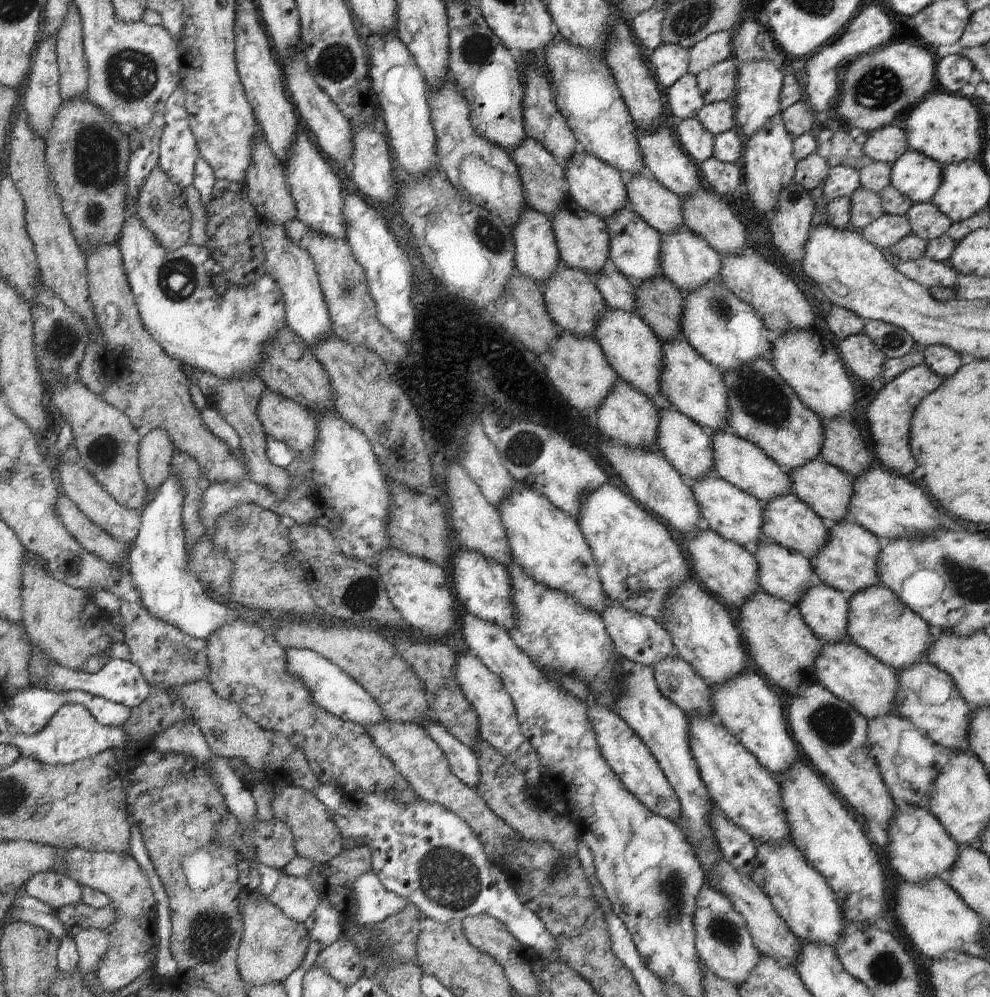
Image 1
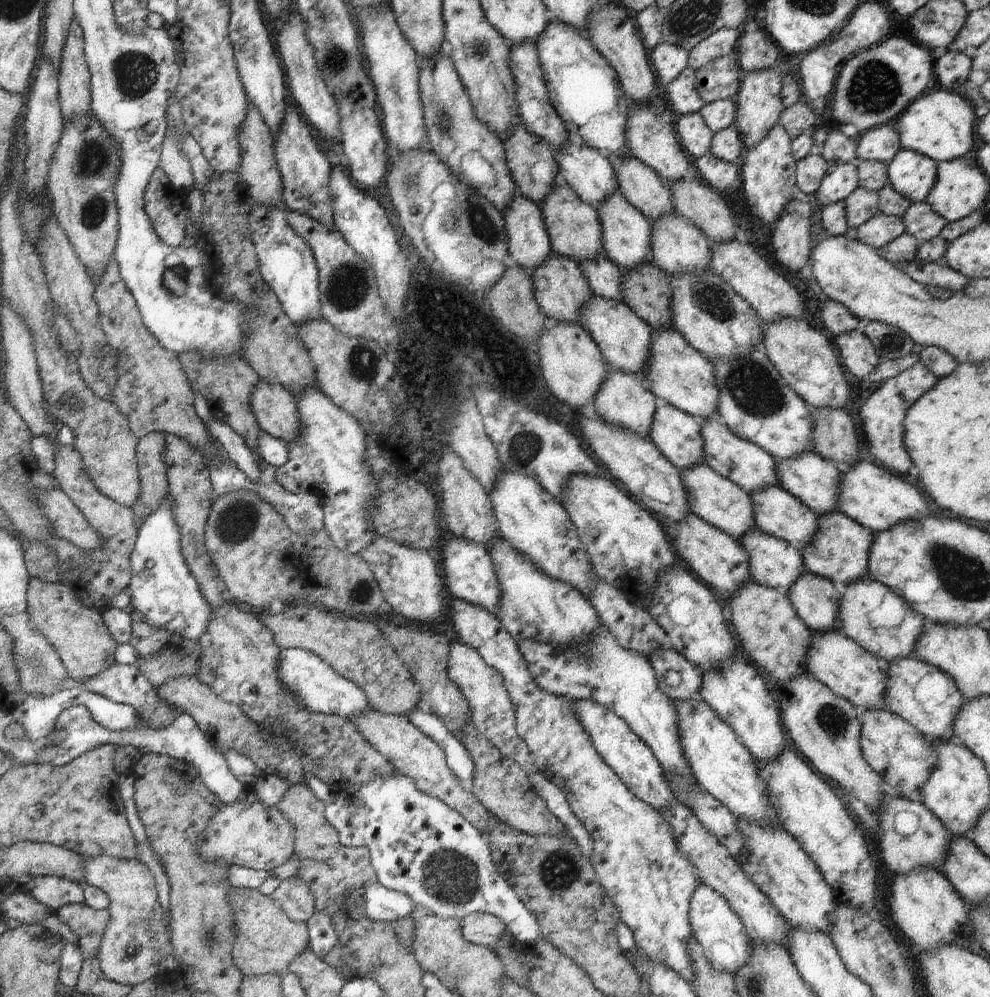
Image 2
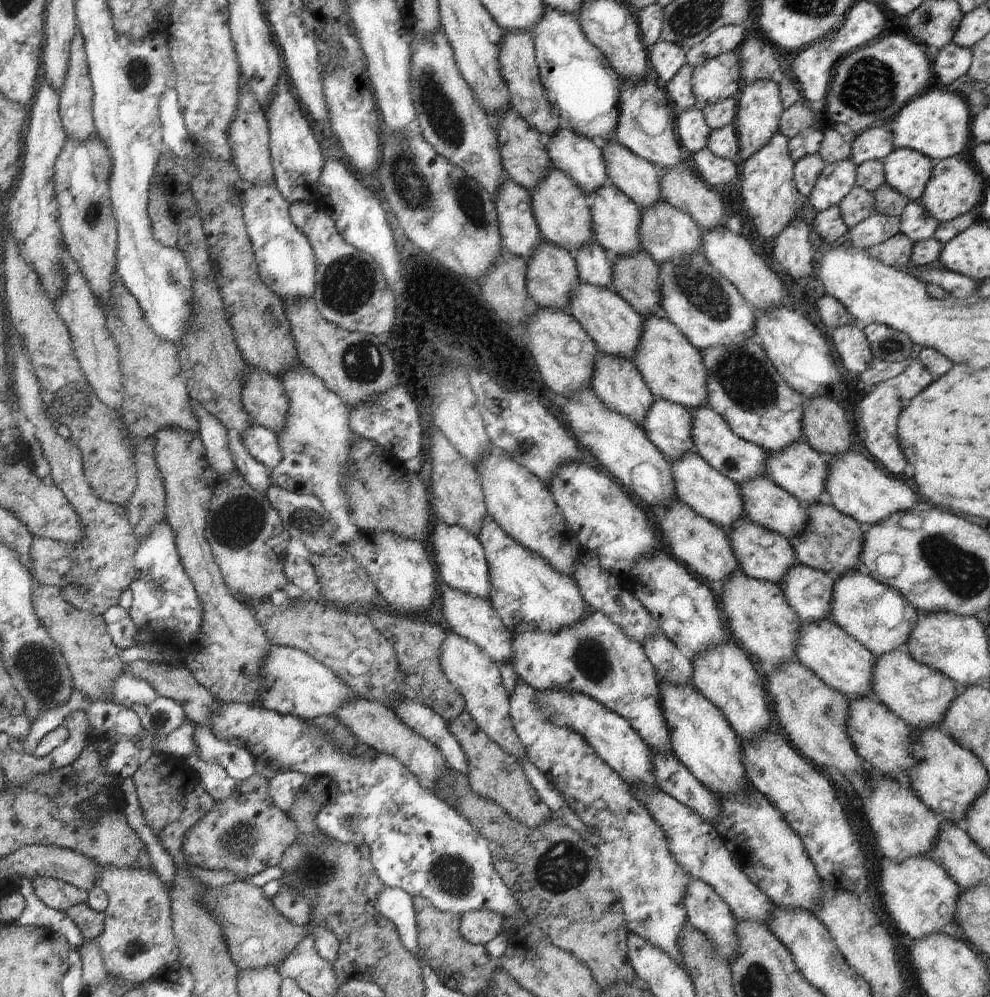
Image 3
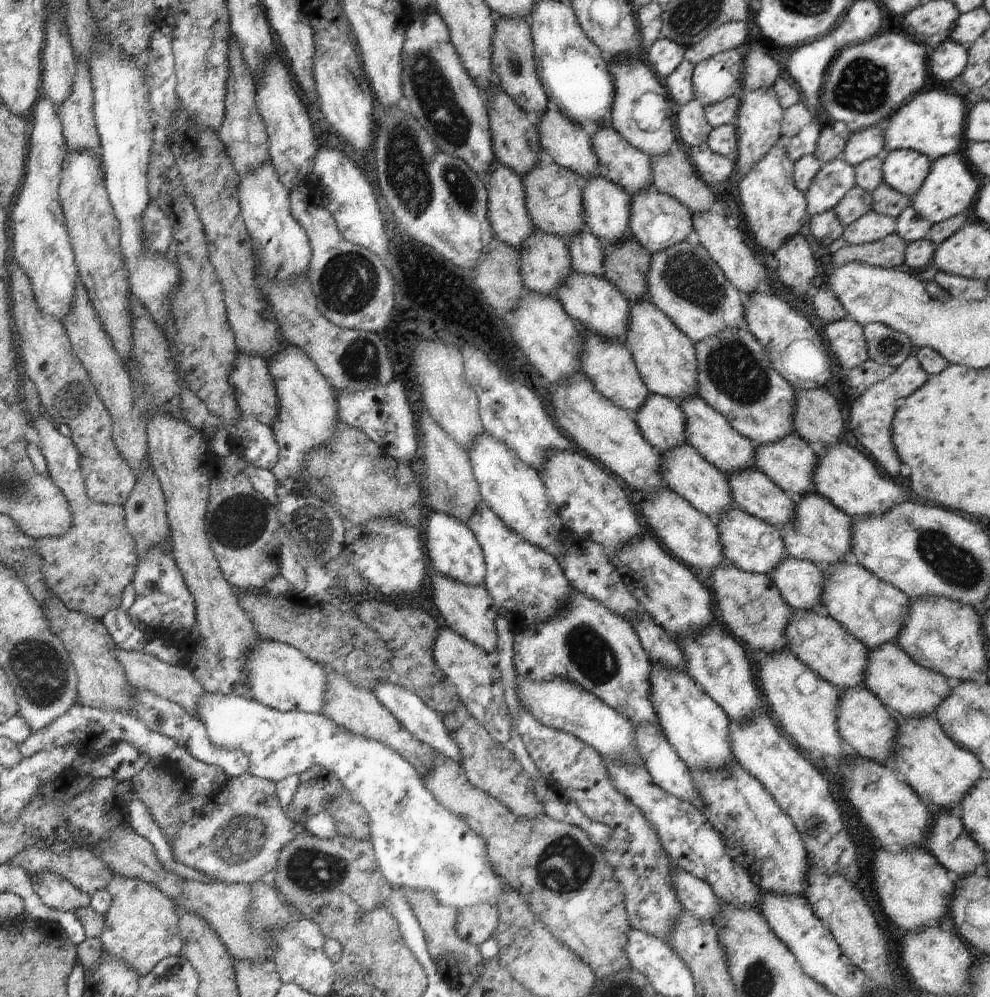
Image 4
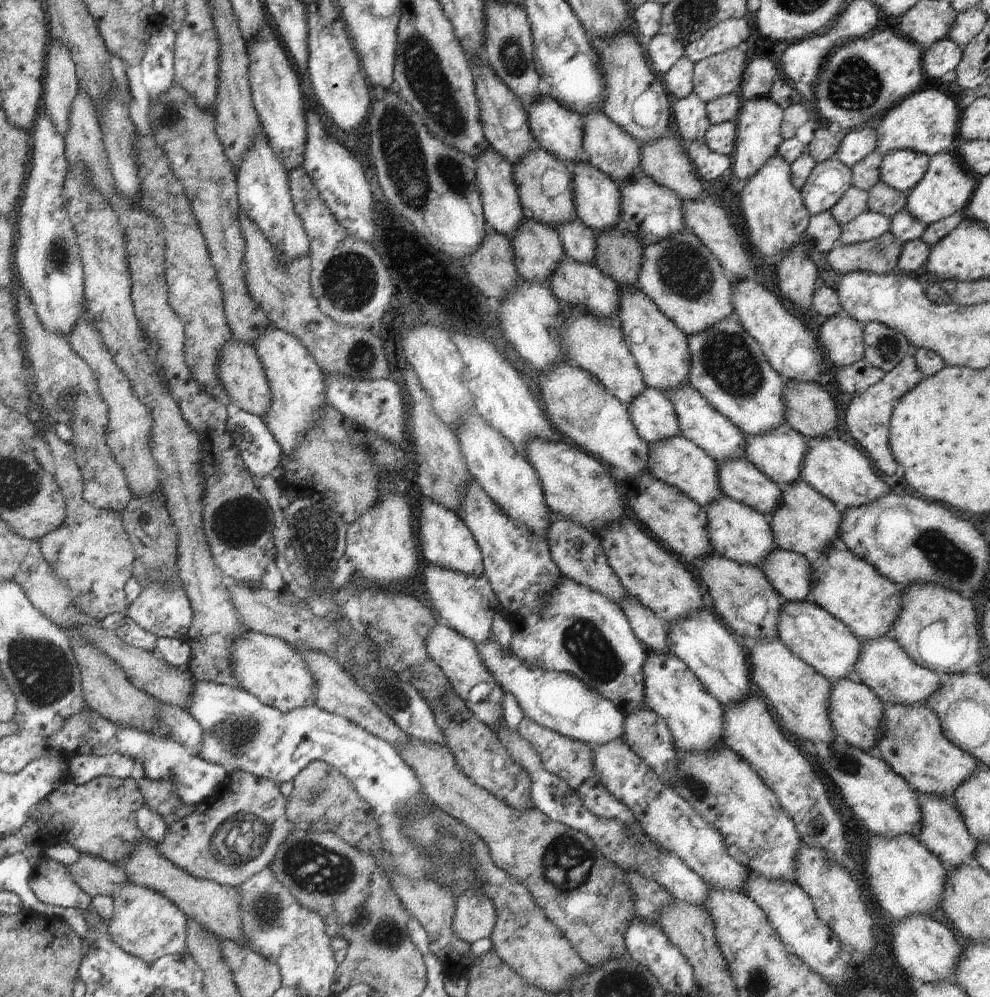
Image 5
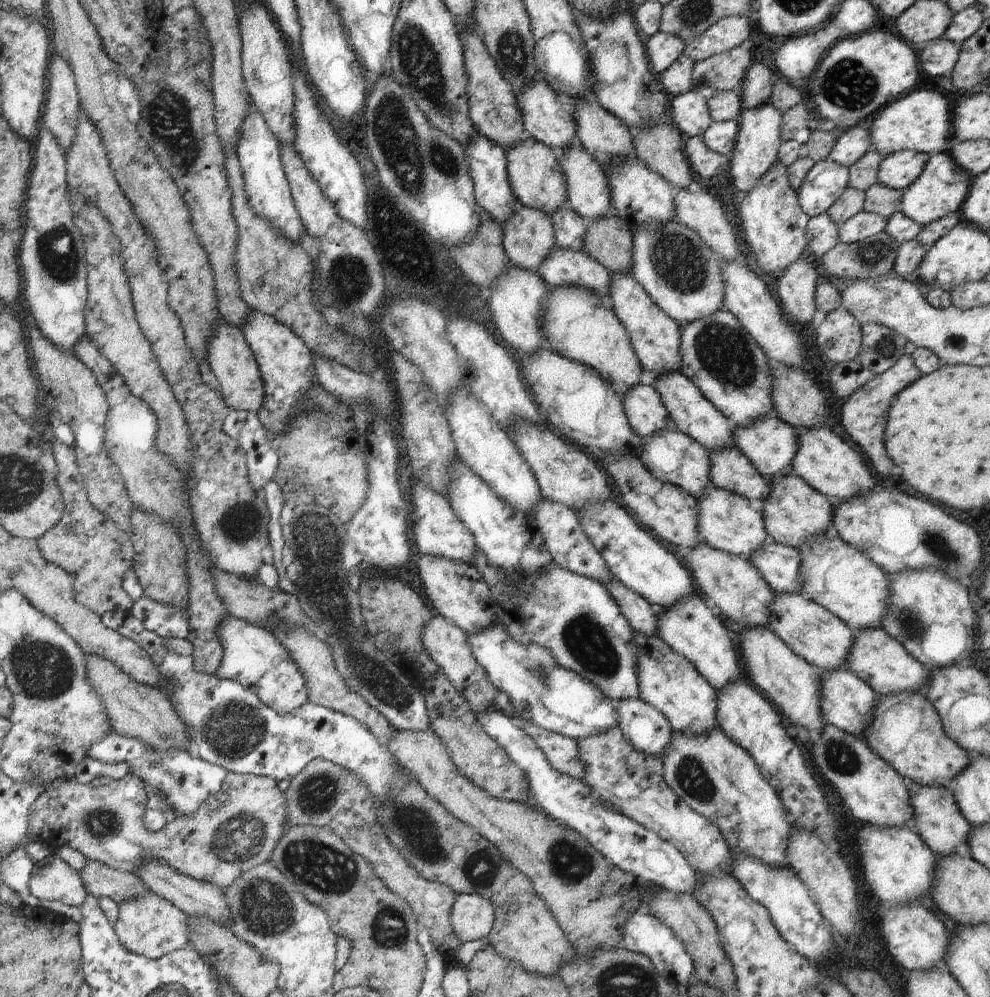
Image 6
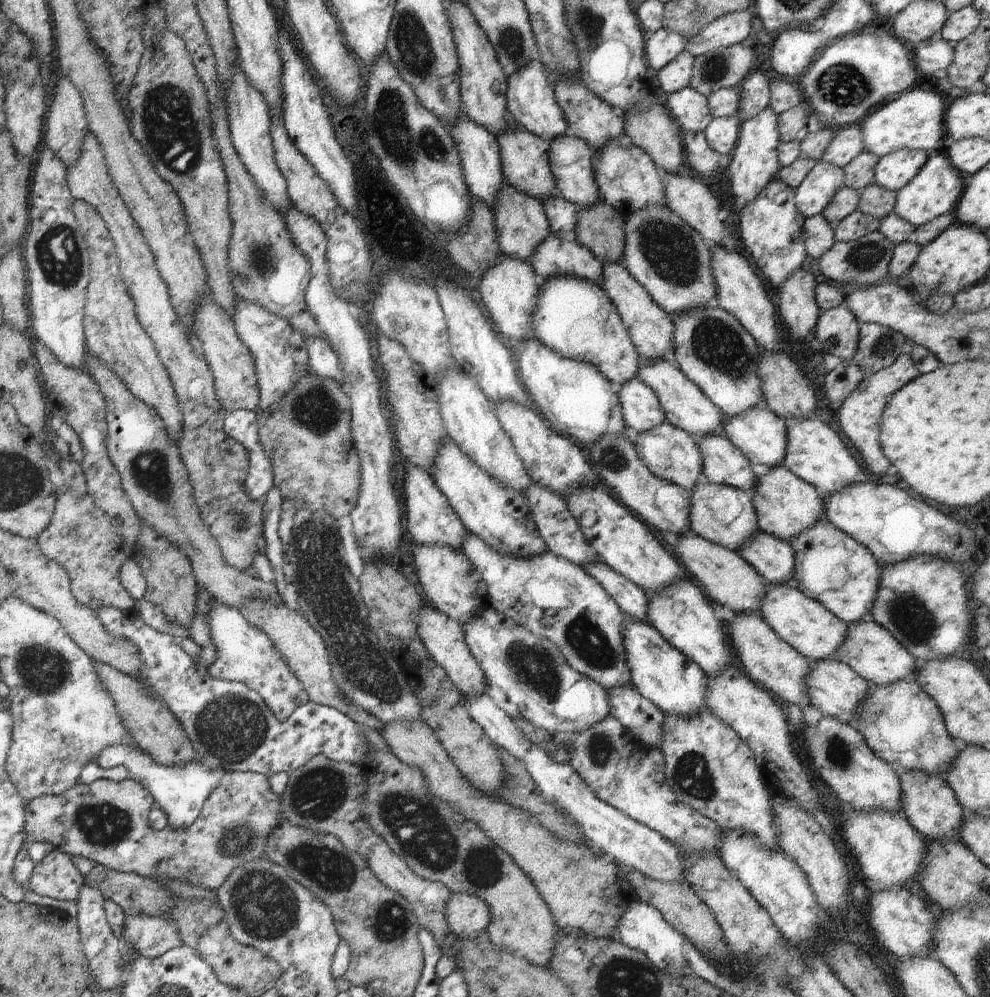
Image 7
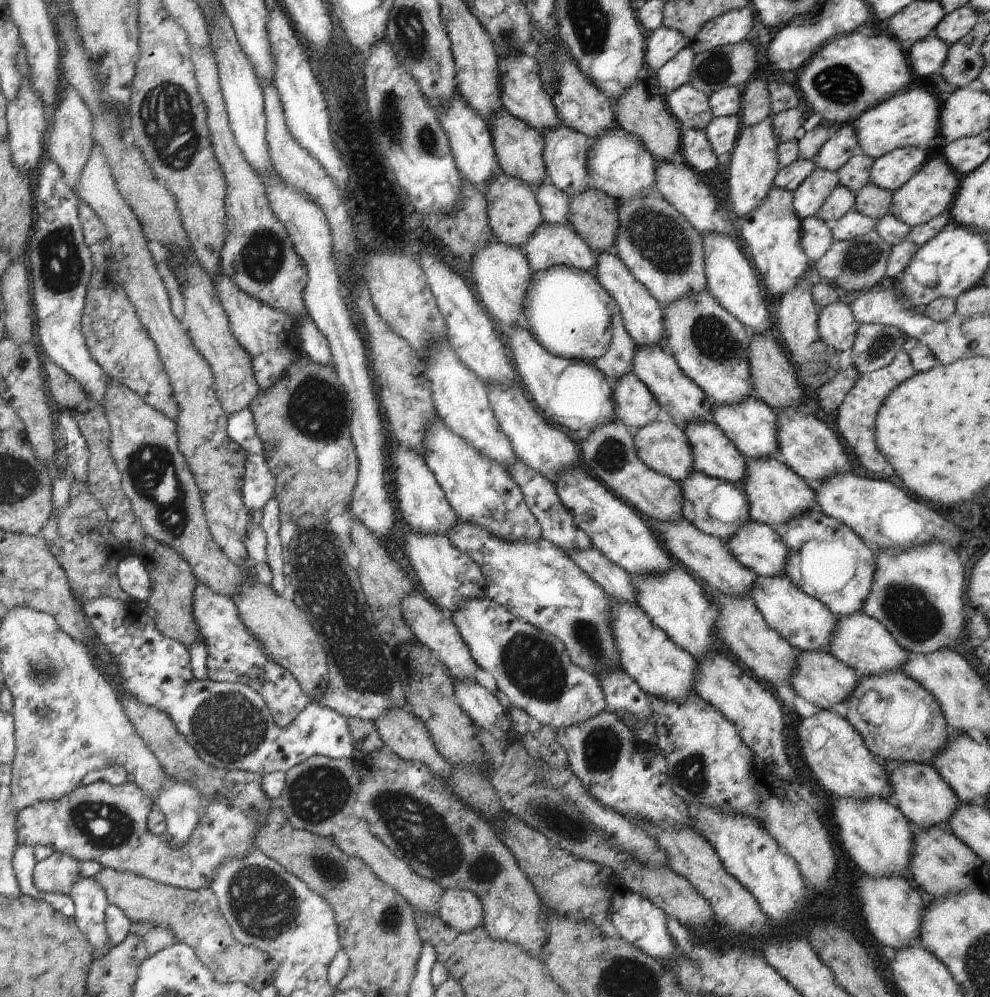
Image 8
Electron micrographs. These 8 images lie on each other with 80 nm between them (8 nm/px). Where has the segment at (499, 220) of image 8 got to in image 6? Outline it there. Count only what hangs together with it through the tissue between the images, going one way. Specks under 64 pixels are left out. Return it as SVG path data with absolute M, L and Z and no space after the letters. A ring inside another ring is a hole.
M517 200L517 207L511 212L507 221L501 226L503 247L512 264L538 274L544 257L547 258L552 247L556 245L553 224L544 211L525 205Z

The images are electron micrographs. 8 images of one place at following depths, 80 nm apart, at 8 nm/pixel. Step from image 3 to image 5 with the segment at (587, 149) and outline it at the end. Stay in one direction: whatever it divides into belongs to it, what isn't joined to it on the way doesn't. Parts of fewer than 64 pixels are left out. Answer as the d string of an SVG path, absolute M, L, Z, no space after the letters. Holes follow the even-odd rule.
M542 95L537 101L523 104L523 107L529 118L528 124L531 133L544 150L561 159L566 165L574 164L578 161L588 162L583 147L582 115L570 108L566 108L550 95Z

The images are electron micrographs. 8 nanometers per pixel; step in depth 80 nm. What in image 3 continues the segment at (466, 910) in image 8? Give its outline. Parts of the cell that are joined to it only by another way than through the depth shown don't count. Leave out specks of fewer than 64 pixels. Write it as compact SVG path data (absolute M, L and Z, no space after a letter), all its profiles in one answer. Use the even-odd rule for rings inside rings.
M493 910L466 911L459 915L459 931L469 943L485 944L499 935L503 922L504 917Z

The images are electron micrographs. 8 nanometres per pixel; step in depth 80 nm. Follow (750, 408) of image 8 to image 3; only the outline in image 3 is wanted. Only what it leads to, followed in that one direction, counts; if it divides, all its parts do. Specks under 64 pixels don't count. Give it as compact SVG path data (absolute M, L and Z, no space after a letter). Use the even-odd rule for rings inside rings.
M796 441L782 450L770 451L769 453L766 452L766 454L765 475L774 481L774 484L789 492L804 505L820 503L822 500L826 500L827 462L806 441Z

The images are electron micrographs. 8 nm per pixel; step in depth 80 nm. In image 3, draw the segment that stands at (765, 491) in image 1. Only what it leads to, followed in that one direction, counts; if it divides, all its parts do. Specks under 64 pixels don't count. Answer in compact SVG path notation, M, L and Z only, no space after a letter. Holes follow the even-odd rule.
M696 407L689 410L692 417L691 439L696 452L722 476L742 484L756 475L765 476L766 452L756 444L739 437L721 416L710 407Z

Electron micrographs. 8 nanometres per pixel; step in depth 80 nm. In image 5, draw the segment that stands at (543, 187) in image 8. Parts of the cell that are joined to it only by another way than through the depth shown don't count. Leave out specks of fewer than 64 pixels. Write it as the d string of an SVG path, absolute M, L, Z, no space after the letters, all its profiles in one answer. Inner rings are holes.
M578 219L559 224L555 228L568 258L576 262L594 264L598 232Z

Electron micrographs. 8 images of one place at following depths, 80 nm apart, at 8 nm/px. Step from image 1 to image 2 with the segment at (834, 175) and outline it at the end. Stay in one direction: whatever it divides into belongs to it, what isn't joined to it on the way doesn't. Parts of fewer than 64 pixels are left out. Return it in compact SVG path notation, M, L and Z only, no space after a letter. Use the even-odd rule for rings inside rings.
M852 164L830 165L816 192L816 200L822 207L845 201L858 188L857 168Z

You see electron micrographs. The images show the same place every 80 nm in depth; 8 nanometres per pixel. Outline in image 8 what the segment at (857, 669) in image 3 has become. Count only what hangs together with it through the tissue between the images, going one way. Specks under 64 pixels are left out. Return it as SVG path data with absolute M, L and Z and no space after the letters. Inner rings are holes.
M786 574L757 576L749 596L768 626L787 640L798 651L828 650L837 616L816 597L800 590Z

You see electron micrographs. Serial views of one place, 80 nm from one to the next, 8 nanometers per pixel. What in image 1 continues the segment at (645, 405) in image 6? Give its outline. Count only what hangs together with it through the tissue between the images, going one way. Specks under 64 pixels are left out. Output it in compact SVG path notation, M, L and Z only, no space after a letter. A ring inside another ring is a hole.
M668 407L659 411L660 424L657 428L656 444L660 447L660 453L682 475L690 480L713 472L714 457L712 456L712 441L710 432L703 429L697 422L677 411L674 407Z

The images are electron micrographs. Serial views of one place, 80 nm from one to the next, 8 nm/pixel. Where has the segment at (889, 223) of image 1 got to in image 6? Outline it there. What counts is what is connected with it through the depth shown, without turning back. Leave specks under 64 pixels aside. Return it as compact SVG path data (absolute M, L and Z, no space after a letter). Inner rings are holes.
M862 210L838 226L839 242L855 243L877 235L885 230L886 221L880 215Z

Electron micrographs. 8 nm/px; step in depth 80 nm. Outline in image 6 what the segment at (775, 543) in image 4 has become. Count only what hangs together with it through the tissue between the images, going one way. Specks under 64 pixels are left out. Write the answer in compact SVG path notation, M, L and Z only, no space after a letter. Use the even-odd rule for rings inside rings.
M710 484L701 492L701 495L697 496L696 500L698 510L695 529L700 540L712 548L749 558L752 552L763 545L769 535L765 529L762 513L757 505L745 496Z

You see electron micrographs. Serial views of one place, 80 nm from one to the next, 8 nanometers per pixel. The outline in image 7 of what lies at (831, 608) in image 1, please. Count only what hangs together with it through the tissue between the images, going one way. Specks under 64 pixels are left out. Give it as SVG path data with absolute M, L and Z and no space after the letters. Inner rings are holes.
M760 530L735 551L770 584L792 583L795 552L784 539Z

